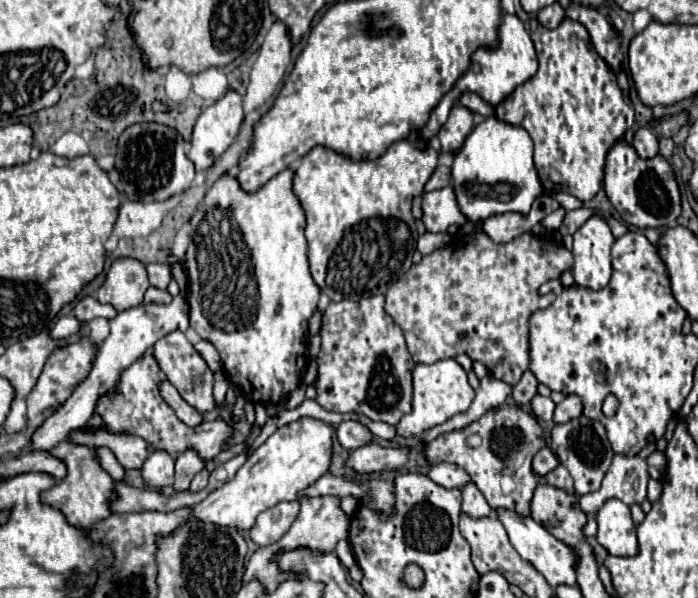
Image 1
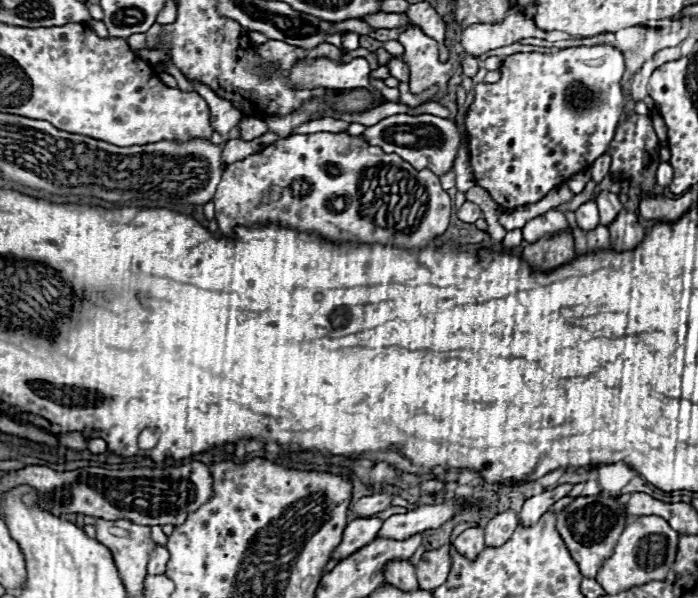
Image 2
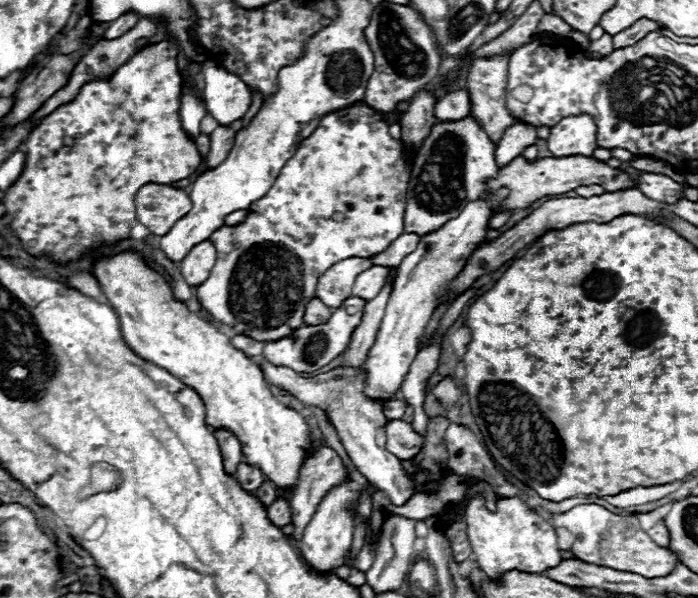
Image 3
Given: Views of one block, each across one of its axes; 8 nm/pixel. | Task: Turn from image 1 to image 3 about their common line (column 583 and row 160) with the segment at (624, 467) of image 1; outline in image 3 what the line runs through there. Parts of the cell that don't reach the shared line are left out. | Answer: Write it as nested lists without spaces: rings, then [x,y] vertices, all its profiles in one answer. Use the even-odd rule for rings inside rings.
[[[516,122],[514,126],[510,126],[504,132],[504,138],[500,140],[498,148],[496,148],[496,164],[504,166],[508,164],[512,158],[516,158],[518,154],[522,154],[522,150],[530,144],[536,142],[536,128],[532,124],[526,122]]]

